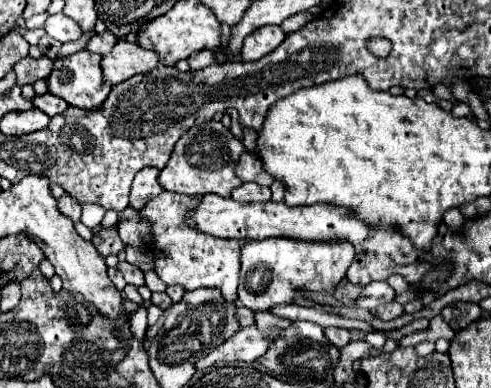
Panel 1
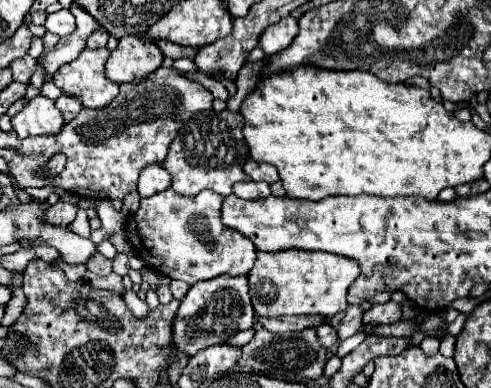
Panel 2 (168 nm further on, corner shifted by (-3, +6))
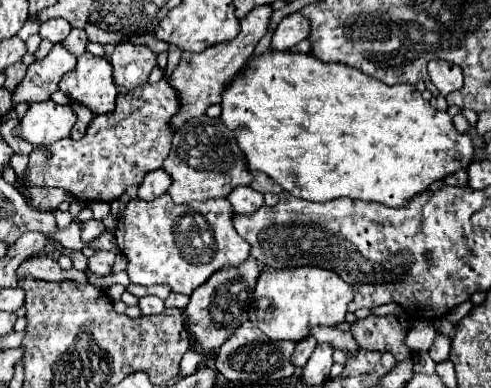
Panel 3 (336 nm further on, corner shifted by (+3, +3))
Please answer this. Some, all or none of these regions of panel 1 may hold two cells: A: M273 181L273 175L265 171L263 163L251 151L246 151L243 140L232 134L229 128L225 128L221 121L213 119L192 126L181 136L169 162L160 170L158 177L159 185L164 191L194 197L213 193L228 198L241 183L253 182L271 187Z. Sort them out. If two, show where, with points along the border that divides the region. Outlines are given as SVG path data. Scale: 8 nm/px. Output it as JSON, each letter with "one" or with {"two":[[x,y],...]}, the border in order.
{"A":{"two":[[245,151],[239,156],[234,167],[236,177],[242,182]]}}

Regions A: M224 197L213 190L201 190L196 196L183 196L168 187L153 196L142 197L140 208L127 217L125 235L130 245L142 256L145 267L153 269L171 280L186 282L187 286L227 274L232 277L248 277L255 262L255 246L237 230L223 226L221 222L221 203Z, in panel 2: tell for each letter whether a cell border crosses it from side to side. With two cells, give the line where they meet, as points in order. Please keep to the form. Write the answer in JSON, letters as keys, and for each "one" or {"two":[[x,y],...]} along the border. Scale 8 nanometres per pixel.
{"A":"one"}

